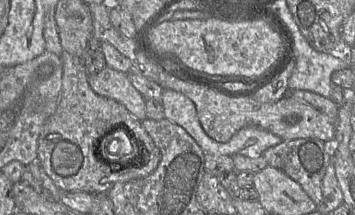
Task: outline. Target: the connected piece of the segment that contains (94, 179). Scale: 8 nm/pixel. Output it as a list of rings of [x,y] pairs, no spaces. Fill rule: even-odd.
[[[66,51],[61,54],[63,63],[62,88],[55,112],[50,115],[41,129],[37,144],[37,161],[46,175],[60,191],[107,193],[115,183],[140,179],[151,174],[158,166],[161,153],[142,125],[142,121],[133,116],[121,103],[97,95],[88,82],[88,73],[82,58]],[[95,120],[112,123],[112,131],[128,131],[130,137],[143,148],[147,156],[141,166],[140,158],[131,163],[120,165],[127,169],[112,171],[113,162],[106,158],[106,148],[101,138],[98,140],[98,130]]]

